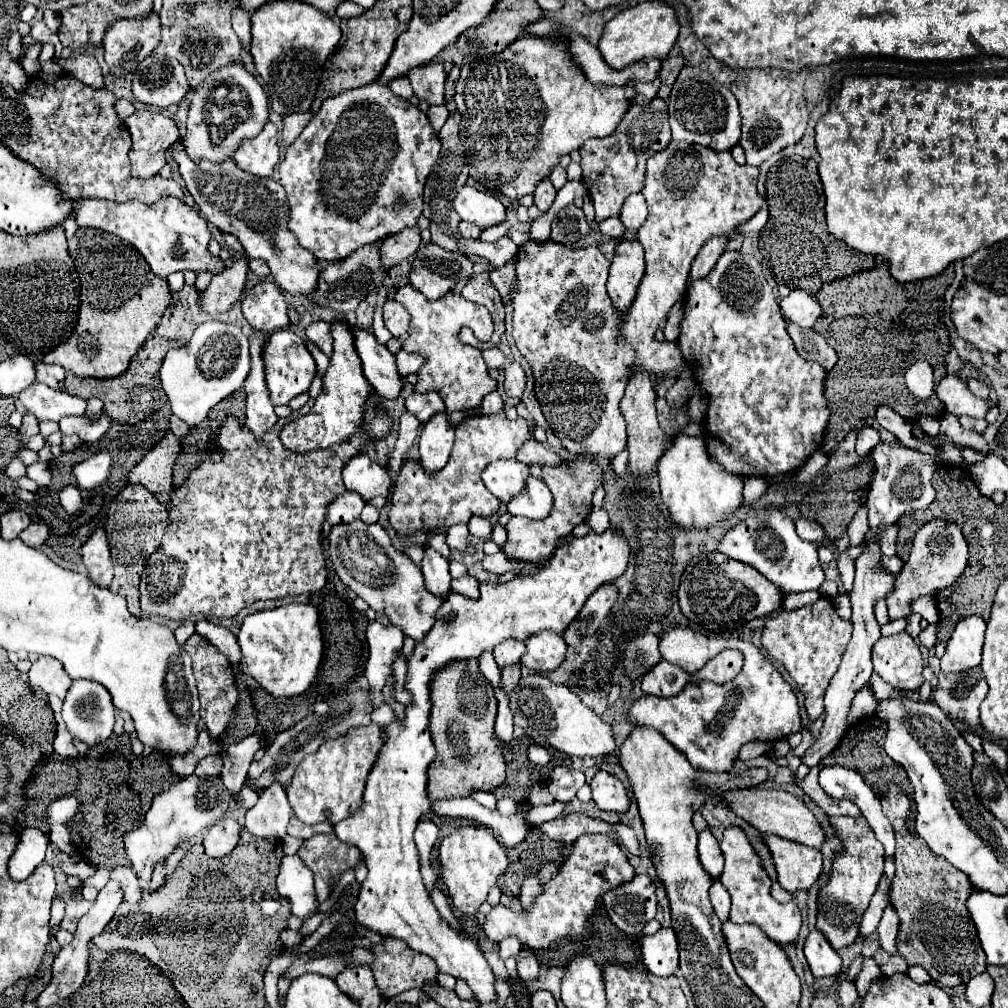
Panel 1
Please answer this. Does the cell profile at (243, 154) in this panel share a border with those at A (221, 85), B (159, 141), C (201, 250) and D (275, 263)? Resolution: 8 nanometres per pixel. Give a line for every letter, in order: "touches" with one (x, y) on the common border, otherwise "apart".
A: touches (250, 139)
B: apart
C: apart
D: touches (249, 172)

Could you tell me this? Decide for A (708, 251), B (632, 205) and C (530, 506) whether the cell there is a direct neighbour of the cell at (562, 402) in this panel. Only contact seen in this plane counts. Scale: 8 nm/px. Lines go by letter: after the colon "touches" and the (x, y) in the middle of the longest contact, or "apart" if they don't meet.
A: touches (697, 254)
B: touches (647, 209)
C: apart

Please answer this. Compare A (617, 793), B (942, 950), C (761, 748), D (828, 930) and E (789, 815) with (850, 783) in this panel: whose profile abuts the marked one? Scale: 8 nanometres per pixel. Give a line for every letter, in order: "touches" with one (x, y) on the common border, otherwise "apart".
A: apart
B: touches (891, 825)
C: apart
D: touches (875, 835)
E: apart

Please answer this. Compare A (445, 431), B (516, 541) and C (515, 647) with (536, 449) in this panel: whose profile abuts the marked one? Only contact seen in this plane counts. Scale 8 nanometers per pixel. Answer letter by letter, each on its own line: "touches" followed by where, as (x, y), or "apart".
A: apart
B: touches (555, 466)
C: apart

